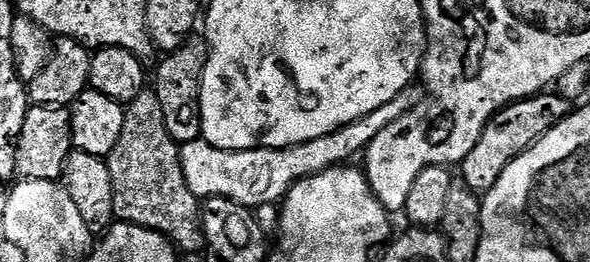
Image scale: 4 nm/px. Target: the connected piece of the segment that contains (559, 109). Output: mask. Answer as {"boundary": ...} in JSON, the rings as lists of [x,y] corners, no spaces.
{"boundary":[[[542,92],[525,98],[522,102],[513,102],[504,106],[486,125],[483,136],[471,148],[465,161],[460,163],[459,176],[479,196],[489,193],[503,172],[507,164],[511,164],[524,150],[530,150],[542,136],[551,132],[555,124],[559,124],[568,114],[573,113],[574,103],[566,100],[562,94],[556,92]]]}

